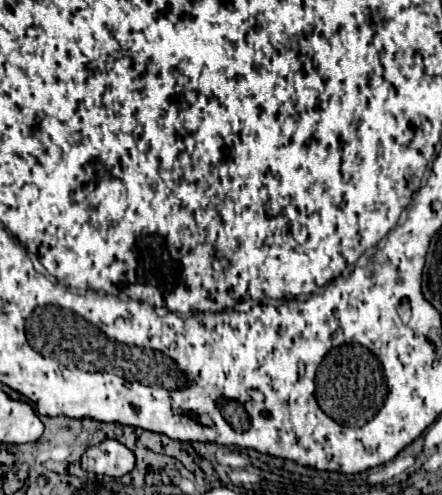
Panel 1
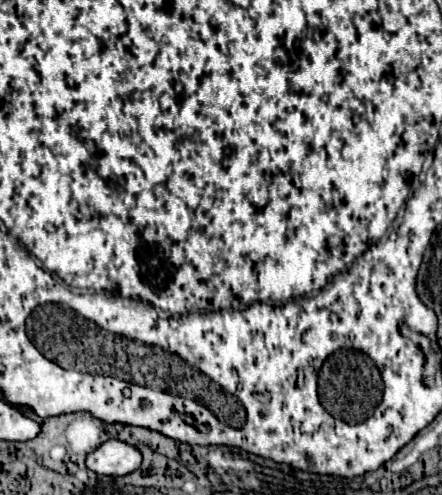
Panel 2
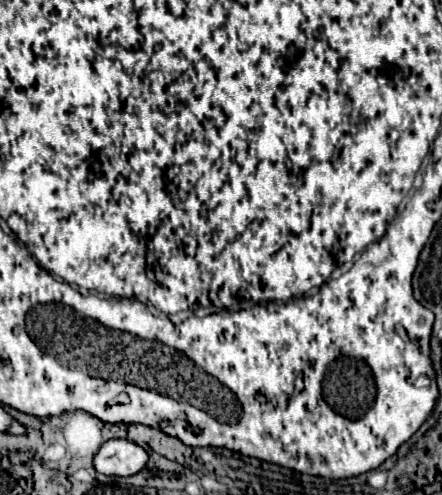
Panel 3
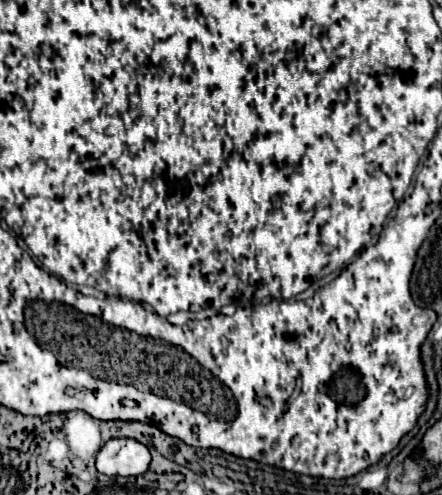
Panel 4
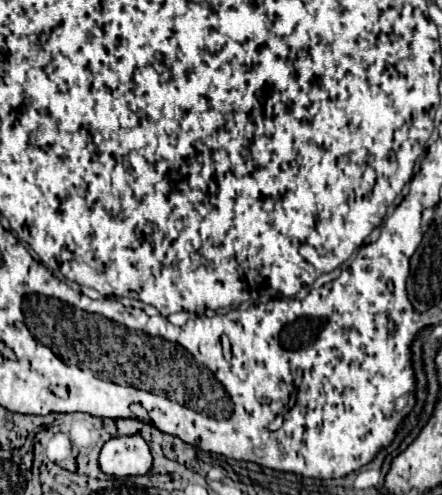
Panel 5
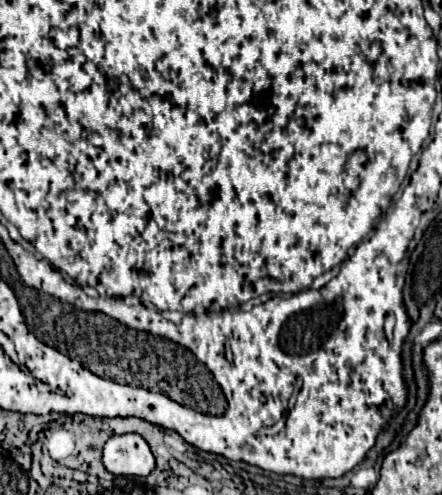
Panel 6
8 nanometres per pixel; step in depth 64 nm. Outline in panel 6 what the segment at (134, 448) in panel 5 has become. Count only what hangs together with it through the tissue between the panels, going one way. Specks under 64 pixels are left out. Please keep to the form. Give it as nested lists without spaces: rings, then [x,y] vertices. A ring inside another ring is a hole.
[[[134,432],[112,436],[104,446],[102,462],[112,474],[148,476],[156,468],[148,442]]]

